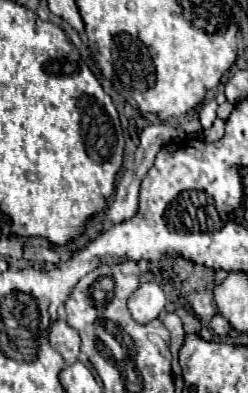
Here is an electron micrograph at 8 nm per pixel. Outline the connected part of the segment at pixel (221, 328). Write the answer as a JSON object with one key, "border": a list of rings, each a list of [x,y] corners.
{"border":[[[215,315],[211,321],[207,321],[207,327],[213,329],[217,335],[225,337],[229,331],[231,331],[231,325],[227,323],[227,319],[223,319],[221,315]]]}

